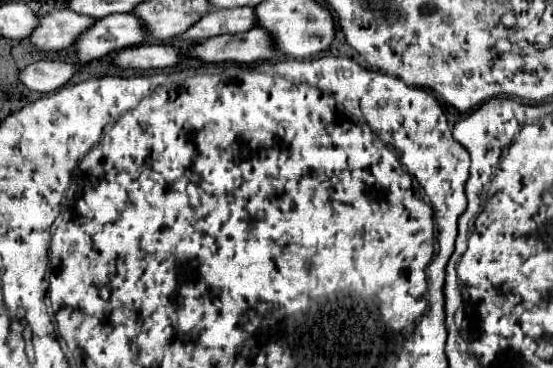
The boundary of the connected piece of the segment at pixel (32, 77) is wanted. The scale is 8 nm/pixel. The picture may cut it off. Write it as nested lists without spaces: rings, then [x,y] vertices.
[[[37,61],[19,71],[19,81],[31,91],[53,93],[59,87],[63,87],[75,71],[77,65],[61,61]]]

